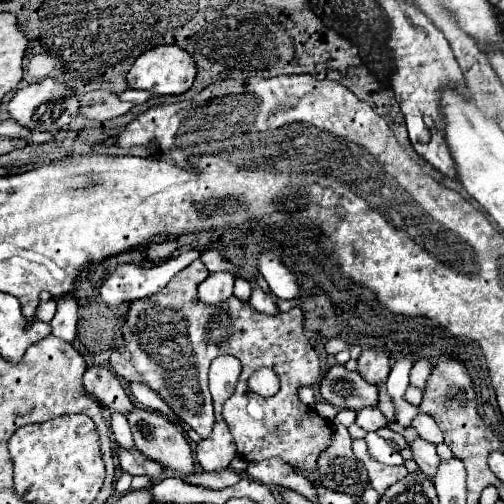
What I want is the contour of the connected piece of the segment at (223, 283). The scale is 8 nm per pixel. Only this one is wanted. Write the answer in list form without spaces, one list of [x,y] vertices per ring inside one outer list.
[[[211,273],[199,285],[199,299],[203,303],[221,303],[233,295],[233,281],[231,273]]]

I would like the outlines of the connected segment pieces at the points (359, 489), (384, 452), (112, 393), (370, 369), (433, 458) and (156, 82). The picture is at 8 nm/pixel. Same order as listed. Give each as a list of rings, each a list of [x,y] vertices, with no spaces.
[[[345,425],[333,427],[333,437],[329,447],[317,459],[319,481],[323,487],[359,497],[369,483],[367,469],[351,451],[351,437]]]
[[[367,433],[365,441],[367,441],[369,455],[371,455],[375,461],[379,461],[379,463],[383,463],[383,465],[403,465],[403,463],[405,463],[405,459],[403,459],[385,439],[377,437],[375,433]]]
[[[89,367],[83,375],[83,387],[111,411],[125,415],[135,407],[127,397],[121,381],[107,367]]]
[[[379,347],[367,349],[359,357],[357,371],[369,383],[375,383],[375,385],[385,383],[389,371],[391,371],[391,357],[385,349],[379,349]]]
[[[417,437],[413,443],[409,443],[409,449],[413,451],[413,461],[419,465],[419,469],[433,479],[435,467],[439,465],[439,455],[435,451],[435,445]]]
[[[159,45],[137,57],[137,61],[133,63],[127,75],[127,81],[131,89],[147,89],[157,95],[183,95],[185,91],[191,89],[195,75],[197,75],[197,65],[183,47]]]

